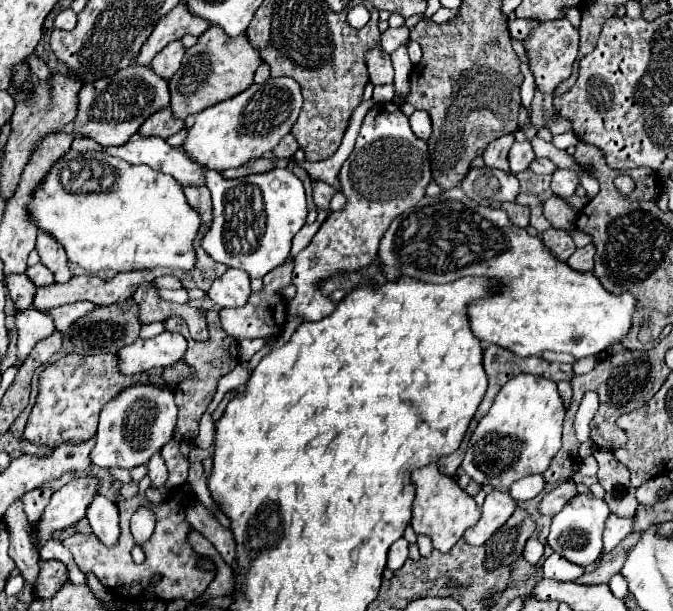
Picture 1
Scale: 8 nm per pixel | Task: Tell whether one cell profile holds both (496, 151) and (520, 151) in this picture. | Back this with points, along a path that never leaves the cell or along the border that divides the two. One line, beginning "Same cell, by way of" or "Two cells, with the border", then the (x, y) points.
Two cells, with the border (510, 173), (508, 153), (511, 149), (511, 146), (516, 142)

